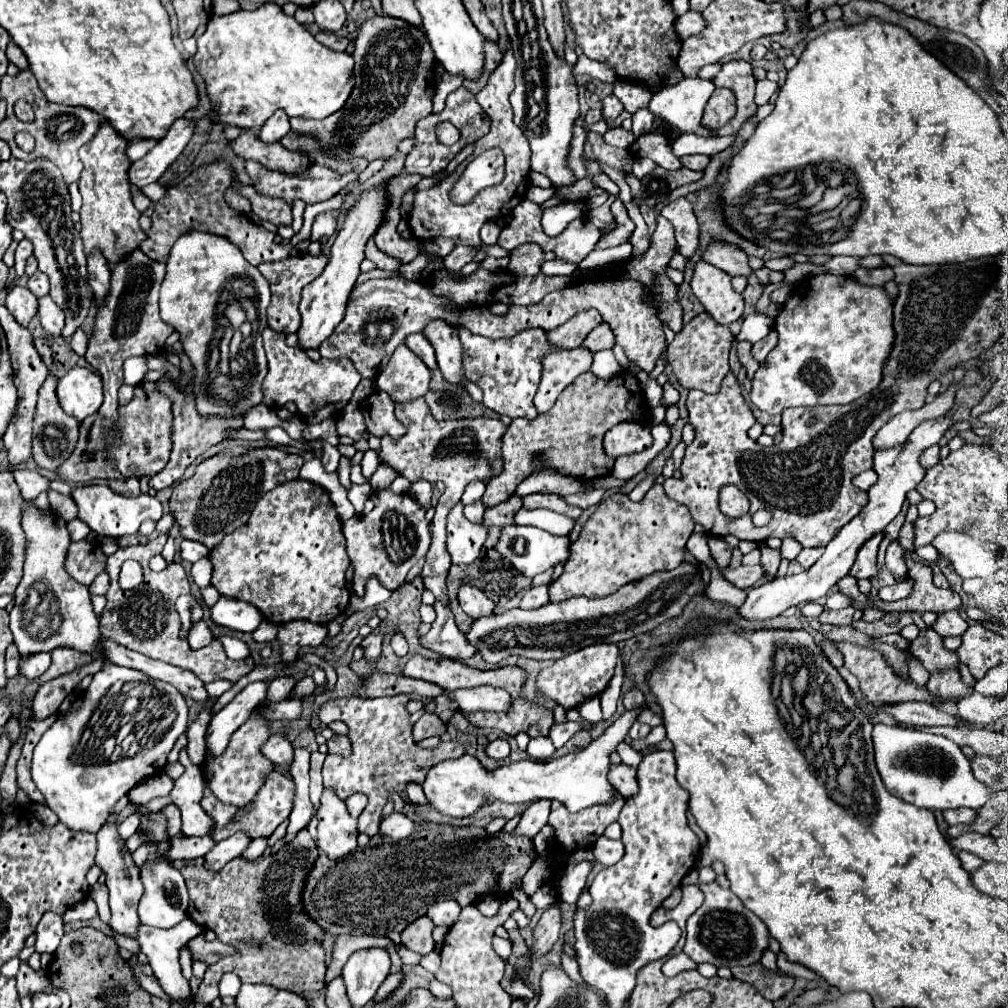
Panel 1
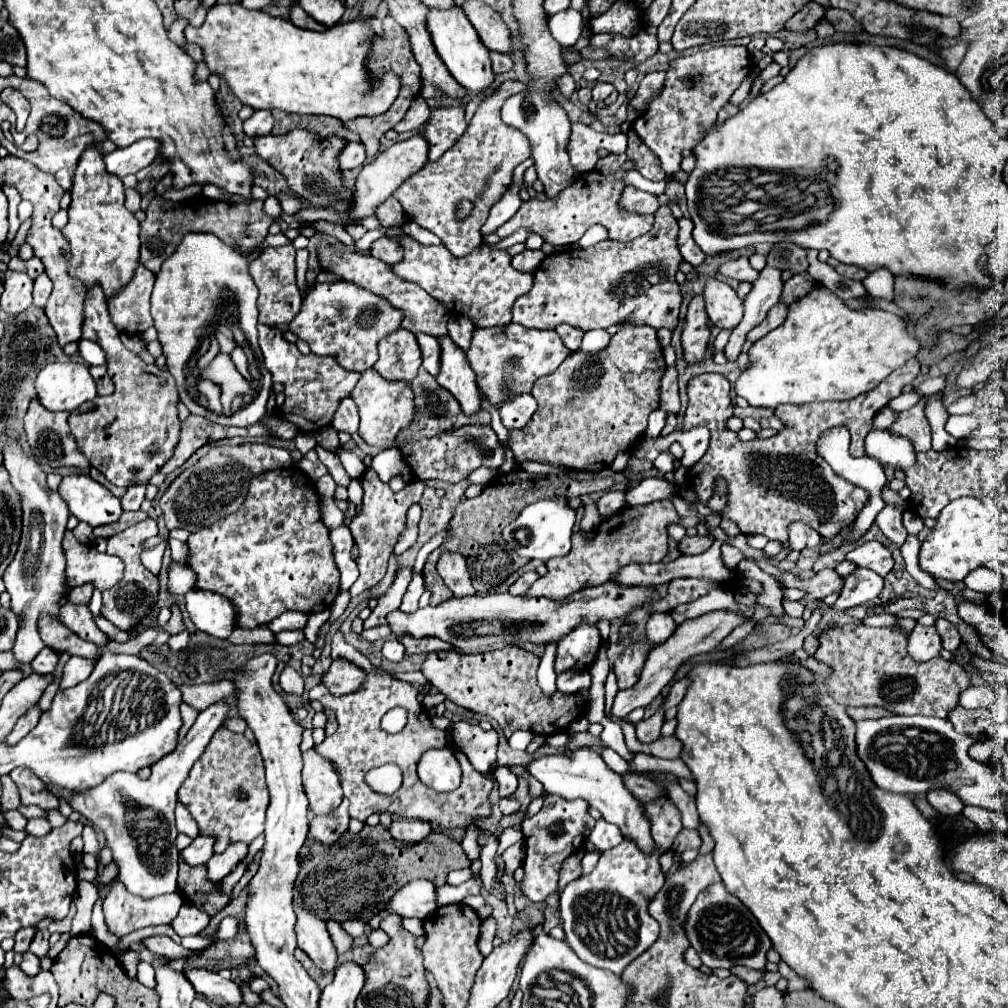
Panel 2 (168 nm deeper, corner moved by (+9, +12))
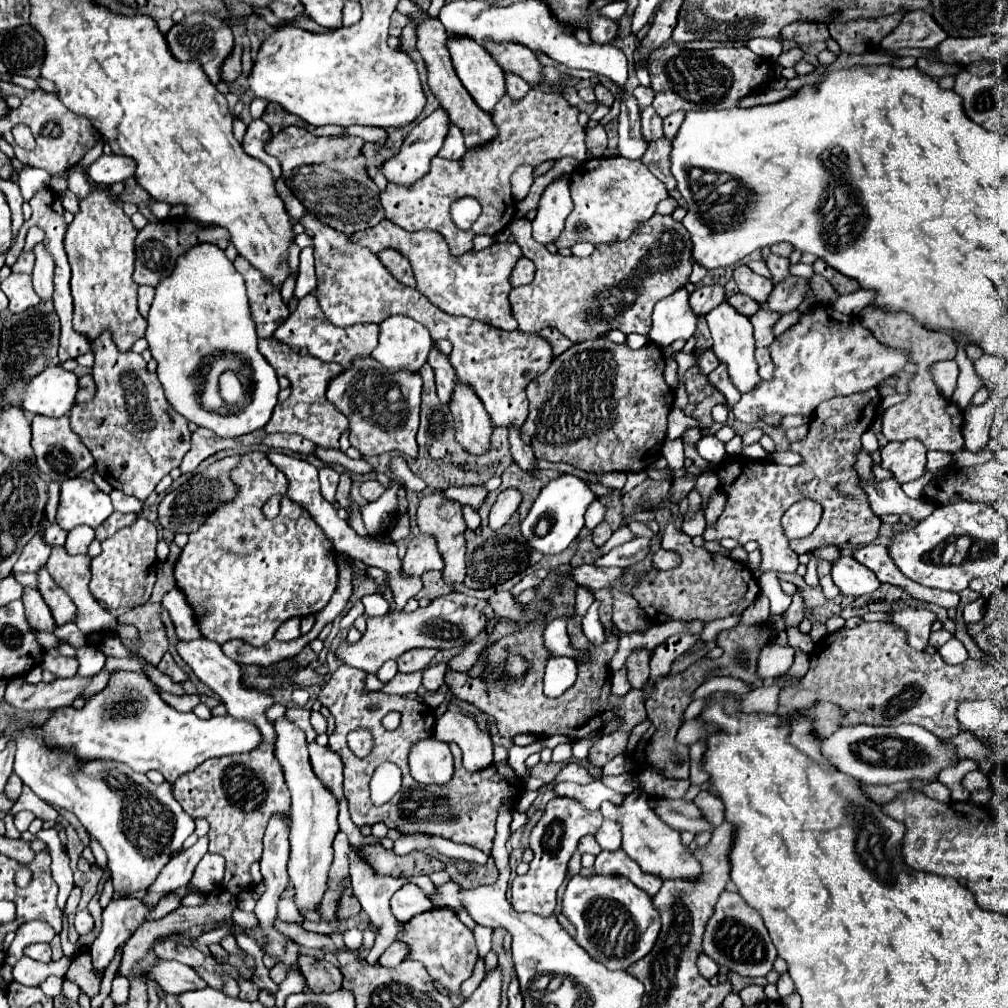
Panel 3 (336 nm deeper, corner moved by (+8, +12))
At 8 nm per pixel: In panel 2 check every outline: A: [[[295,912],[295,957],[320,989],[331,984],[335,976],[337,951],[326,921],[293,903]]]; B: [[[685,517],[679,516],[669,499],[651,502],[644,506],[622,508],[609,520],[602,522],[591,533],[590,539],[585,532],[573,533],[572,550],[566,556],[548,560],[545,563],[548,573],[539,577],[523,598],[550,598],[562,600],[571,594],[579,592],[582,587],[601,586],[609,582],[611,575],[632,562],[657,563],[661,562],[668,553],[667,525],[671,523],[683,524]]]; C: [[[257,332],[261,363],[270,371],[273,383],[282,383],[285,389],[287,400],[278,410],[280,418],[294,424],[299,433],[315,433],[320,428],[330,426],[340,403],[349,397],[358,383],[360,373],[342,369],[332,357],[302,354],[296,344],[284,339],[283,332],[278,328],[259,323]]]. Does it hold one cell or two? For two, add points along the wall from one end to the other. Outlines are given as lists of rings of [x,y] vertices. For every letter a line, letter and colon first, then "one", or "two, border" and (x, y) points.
A: two, border (296, 948), (301, 949), (318, 967), (334, 971)
B: one
C: one

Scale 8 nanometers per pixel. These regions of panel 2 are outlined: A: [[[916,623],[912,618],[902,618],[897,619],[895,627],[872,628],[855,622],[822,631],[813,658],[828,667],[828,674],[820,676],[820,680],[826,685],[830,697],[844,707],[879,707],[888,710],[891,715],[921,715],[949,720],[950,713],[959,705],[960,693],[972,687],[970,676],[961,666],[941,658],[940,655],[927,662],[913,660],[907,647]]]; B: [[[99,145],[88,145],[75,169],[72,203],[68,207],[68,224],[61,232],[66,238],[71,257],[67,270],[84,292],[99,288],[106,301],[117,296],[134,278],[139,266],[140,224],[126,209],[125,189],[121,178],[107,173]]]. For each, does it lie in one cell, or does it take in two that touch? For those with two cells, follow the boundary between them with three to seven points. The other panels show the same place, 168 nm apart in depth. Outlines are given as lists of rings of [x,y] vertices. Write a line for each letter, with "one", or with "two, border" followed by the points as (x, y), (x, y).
A: one
B: one

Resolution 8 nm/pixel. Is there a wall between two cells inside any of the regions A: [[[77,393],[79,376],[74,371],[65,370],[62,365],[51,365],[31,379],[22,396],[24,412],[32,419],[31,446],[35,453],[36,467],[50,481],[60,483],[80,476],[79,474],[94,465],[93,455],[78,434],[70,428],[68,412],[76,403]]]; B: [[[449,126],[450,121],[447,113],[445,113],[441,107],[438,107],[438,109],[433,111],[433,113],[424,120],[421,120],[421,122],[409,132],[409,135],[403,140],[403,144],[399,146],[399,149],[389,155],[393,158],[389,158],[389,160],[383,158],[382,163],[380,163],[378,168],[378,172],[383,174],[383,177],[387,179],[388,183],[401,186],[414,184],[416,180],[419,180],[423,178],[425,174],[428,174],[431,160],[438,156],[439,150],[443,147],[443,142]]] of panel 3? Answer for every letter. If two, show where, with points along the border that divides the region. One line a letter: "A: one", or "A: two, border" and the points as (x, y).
A: two, border (67, 415), (63, 414), (59, 417), (53, 417), (33, 414), (31, 416)
B: one

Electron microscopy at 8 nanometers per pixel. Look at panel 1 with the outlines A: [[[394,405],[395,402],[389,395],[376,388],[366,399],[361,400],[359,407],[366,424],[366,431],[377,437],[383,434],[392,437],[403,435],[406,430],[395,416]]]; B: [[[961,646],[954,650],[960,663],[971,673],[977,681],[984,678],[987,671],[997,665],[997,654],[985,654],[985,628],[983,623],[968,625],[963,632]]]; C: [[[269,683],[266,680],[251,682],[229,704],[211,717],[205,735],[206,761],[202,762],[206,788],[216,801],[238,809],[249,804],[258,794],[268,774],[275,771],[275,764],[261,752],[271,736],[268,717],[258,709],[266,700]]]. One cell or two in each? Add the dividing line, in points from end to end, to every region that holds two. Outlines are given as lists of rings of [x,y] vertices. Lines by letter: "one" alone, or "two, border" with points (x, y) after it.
A: one
B: one
C: two, border (257, 709), (230, 734), (227, 745), (220, 753), (208, 754)

